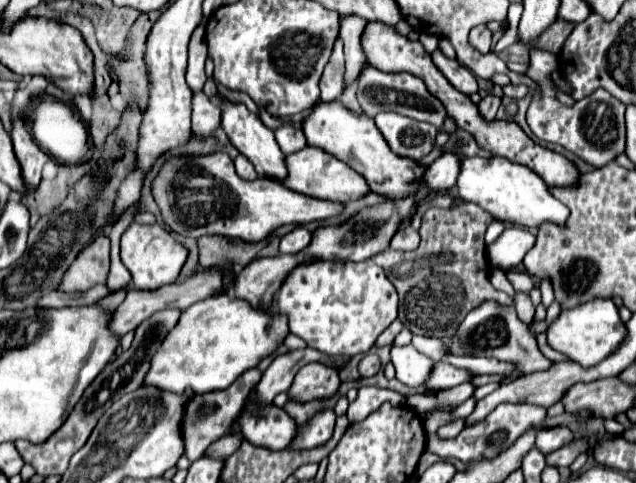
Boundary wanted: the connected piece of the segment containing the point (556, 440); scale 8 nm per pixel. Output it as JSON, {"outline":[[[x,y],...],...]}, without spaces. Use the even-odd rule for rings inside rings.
{"outline":[[[560,426],[560,428],[548,428],[548,430],[542,430],[542,434],[538,434],[536,438],[536,448],[542,452],[542,454],[548,454],[548,452],[554,452],[566,444],[570,444],[574,440],[574,434],[570,428],[566,426]]]}

